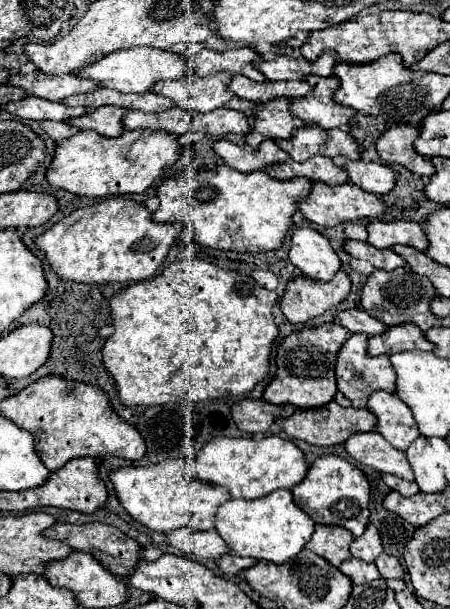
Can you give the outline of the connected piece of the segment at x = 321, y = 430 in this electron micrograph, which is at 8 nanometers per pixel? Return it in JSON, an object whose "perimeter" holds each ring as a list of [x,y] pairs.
{"perimeter":[[[334,400],[326,406],[320,406],[320,408],[308,408],[308,410],[296,410],[292,416],[288,418],[282,418],[280,420],[282,424],[282,430],[296,438],[296,440],[304,440],[308,444],[314,444],[314,446],[336,446],[336,444],[342,444],[346,438],[350,438],[352,434],[356,432],[370,432],[376,428],[376,416],[366,410],[366,408],[342,408],[340,404],[336,404]]]}

